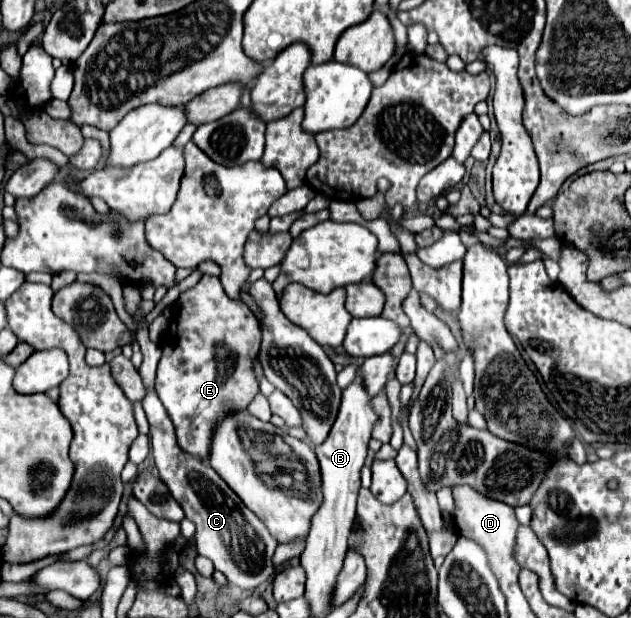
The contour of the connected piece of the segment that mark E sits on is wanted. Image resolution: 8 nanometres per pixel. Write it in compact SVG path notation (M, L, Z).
M204 275L198 281L198 285L180 295L178 303L180 311L170 321L170 327L164 339L160 341L162 359L158 363L158 373L156 373L156 393L176 427L178 445L190 455L208 457L212 425L226 411L248 407L252 397L258 393L258 383L252 373L252 359L258 355L262 333L254 313L246 307L246 303L232 301L224 293L218 277Z

